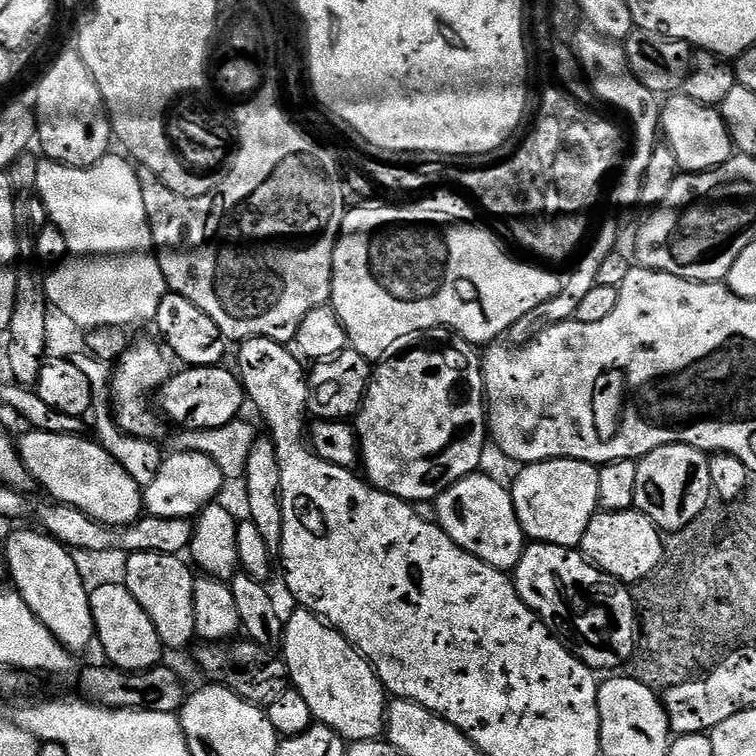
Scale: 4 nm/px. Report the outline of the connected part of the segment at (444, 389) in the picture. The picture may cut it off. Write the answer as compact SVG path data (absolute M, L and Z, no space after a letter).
M453 335L448 339L452 340L446 341L445 344L436 344L433 348L412 348L409 352L402 353L401 356L392 354L383 362L377 363L372 378L368 382L368 393L364 395L364 402L360 405L360 411L354 417L356 439L360 441L360 459L362 469L364 468L365 472L363 475L373 488L379 492L389 492L400 500L409 502L417 500L435 501L436 497L441 496L447 488L454 486L454 482L473 475L480 467L479 459L482 458L482 450L490 436L486 423L486 397L481 353L460 336Z

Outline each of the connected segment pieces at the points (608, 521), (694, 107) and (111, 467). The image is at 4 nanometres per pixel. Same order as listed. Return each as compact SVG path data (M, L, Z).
M635 510L626 512L597 511L592 517L590 526L586 526L586 534L582 538L579 551L583 552L585 560L596 565L607 576L613 576L629 586L637 580L644 580L664 557L665 537L646 514Z
M683 94L669 95L662 104L660 127L668 148L674 150L676 167L681 173L708 172L722 166L734 155L726 122L711 104L694 102L694 98Z
M35 430L25 431L24 437L19 437L18 447L20 457L26 466L26 470L32 475L33 481L40 484L49 492L53 501L61 504L69 504L78 510L82 510L90 518L94 518L103 524L109 524L115 528L122 528L126 524L132 524L139 520L144 512L144 498L142 489L107 450L95 439L87 440L84 434L78 436L67 436L66 434L54 434L53 432L37 432Z

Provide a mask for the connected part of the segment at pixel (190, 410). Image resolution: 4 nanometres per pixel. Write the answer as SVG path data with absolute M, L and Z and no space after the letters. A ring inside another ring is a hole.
M185 367L184 372L169 375L168 381L161 386L158 393L158 408L165 417L169 416L181 429L216 428L226 426L241 415L240 407L246 404L246 393L240 377L235 371L227 372L227 367L214 368Z

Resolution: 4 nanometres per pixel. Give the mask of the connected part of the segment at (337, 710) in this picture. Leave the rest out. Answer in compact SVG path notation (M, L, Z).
M296 610L284 626L282 659L288 667L291 687L306 698L313 721L325 724L346 742L375 740L386 732L386 693L364 655L319 616Z

